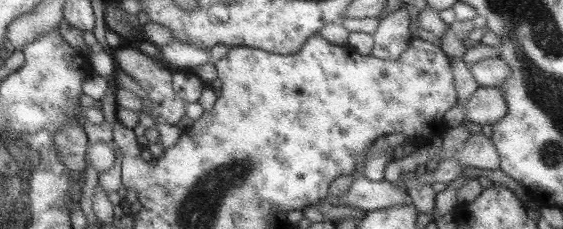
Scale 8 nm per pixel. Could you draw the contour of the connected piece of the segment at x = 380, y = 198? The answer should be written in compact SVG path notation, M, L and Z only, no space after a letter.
M352 174L350 191L339 199L343 200L346 206L362 208L362 210L368 212L390 207L404 207L406 201L411 197L407 190L398 188L398 186L394 186L394 183L387 182L385 179L372 182L364 176L358 178Z

